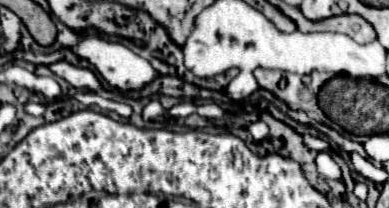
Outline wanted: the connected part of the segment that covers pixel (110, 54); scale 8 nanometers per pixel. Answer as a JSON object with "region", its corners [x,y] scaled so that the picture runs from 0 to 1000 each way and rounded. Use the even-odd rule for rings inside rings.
{"region":[[[213,178],[188,255],[244,313],[265,380],[306,438],[368,428],[409,370],[378,284],[311,207],[280,207],[260,178]]]}

